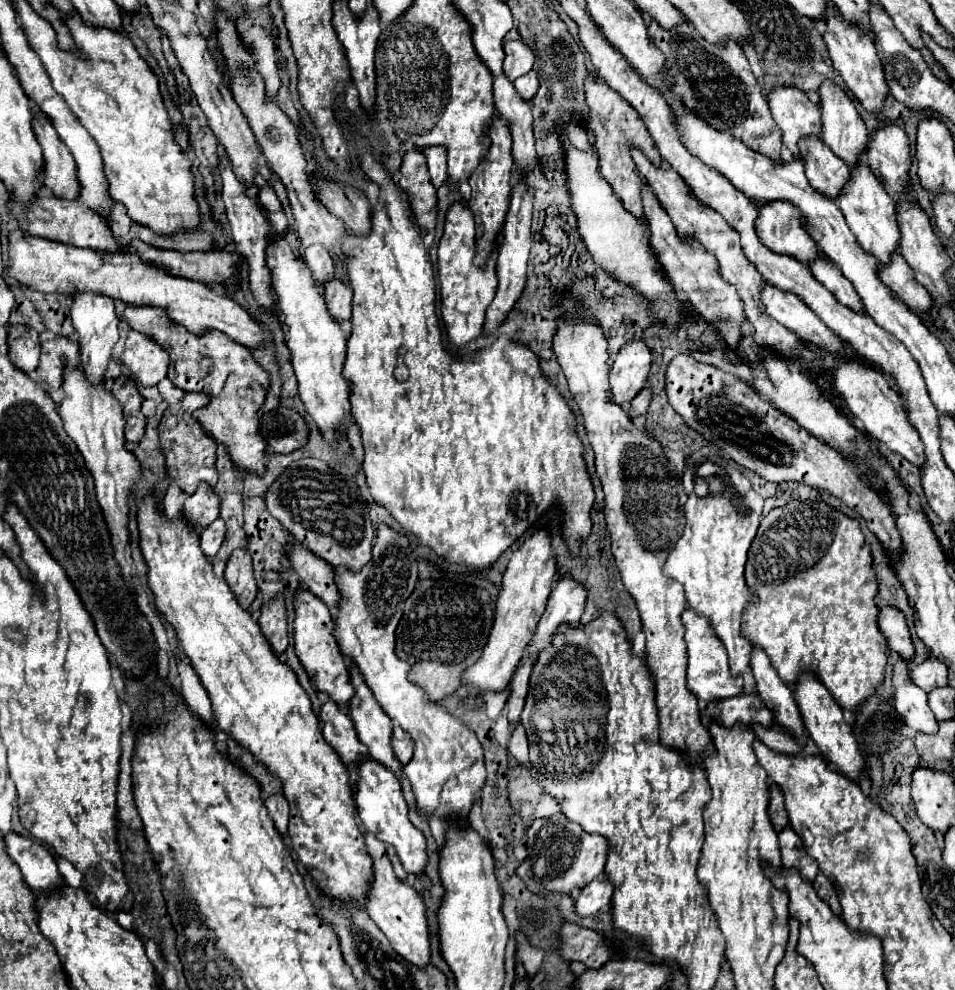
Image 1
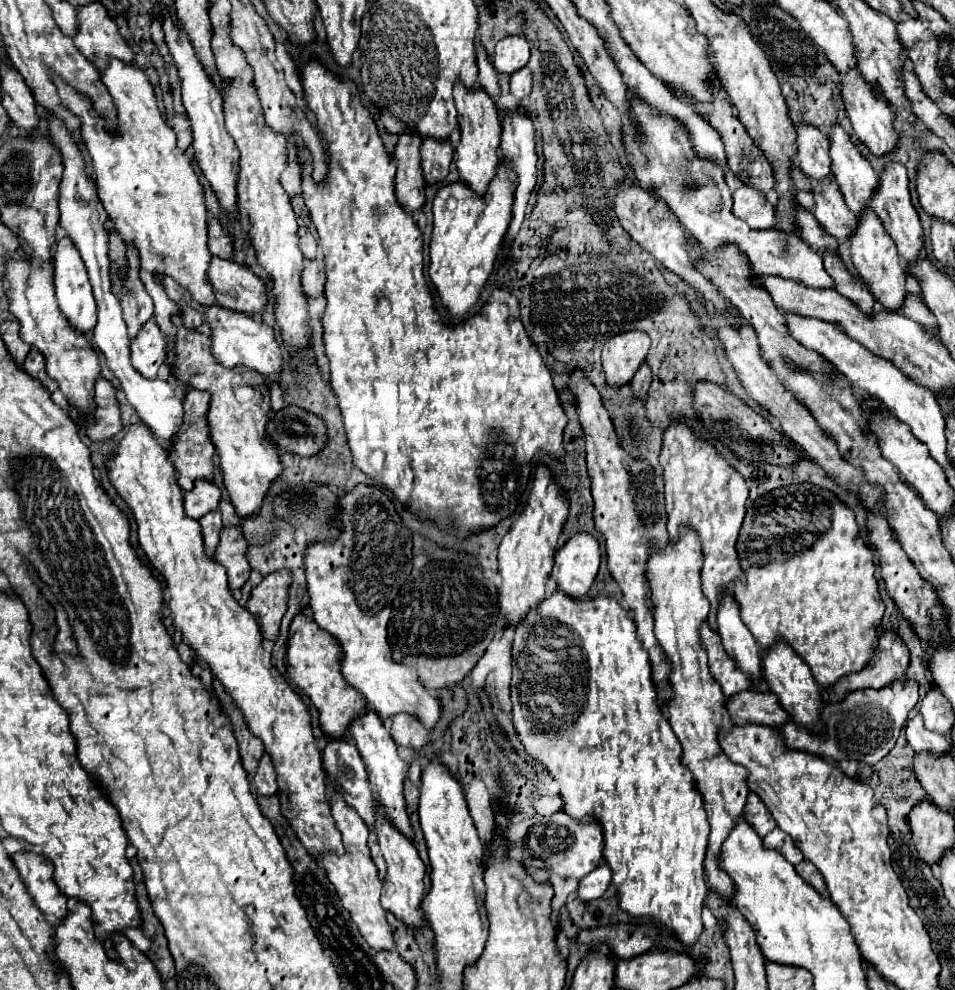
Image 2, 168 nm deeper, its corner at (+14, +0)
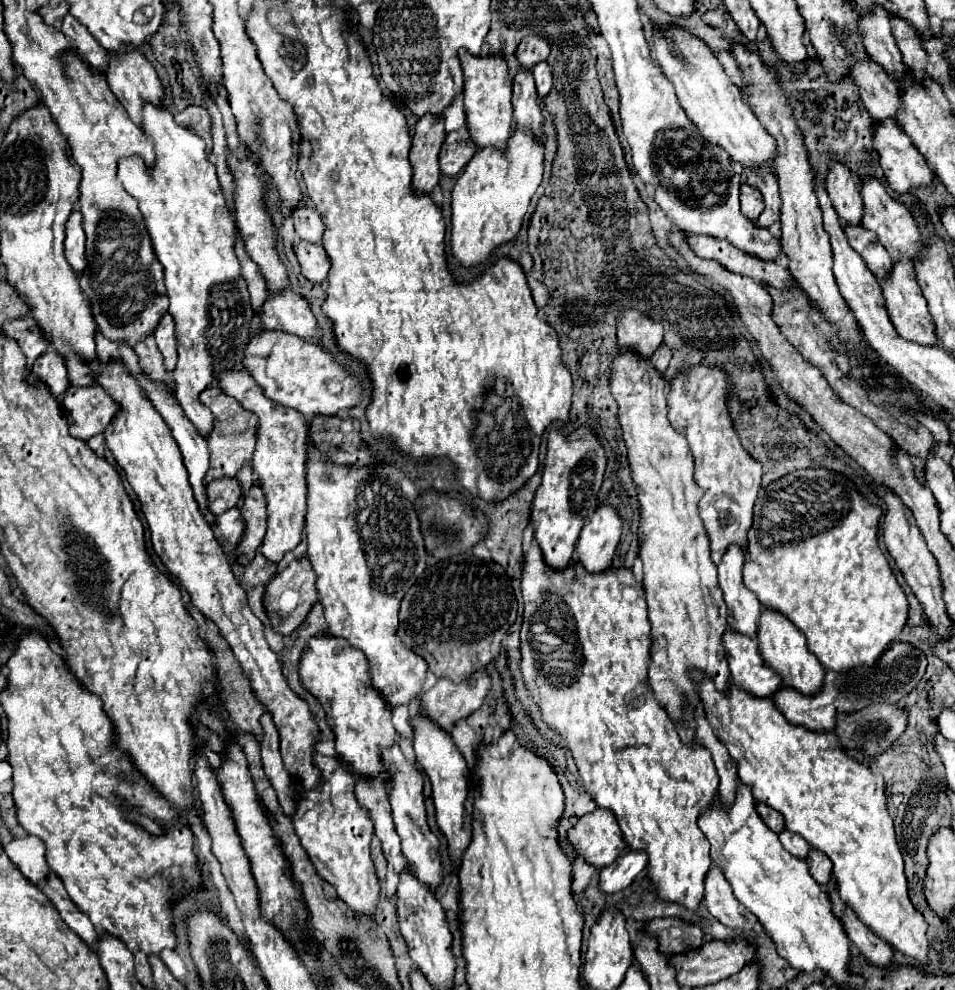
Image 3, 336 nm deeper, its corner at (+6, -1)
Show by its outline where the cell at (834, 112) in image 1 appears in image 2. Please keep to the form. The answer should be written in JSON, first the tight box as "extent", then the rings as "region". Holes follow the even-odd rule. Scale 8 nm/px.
{"extent":[829,123,879,215],"region":[[[837,123],[829,127],[829,157],[831,173],[839,183],[845,203],[857,215],[861,207],[869,205],[879,177],[871,163],[853,145],[845,129]]]}

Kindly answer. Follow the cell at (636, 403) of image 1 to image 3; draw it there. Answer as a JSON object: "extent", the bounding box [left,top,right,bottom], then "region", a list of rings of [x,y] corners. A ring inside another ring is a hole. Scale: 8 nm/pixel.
{"extent":[649,344,671,372],"region":[[[661,344],[661,346],[653,352],[653,356],[651,356],[649,360],[653,362],[653,366],[655,366],[659,372],[665,372],[665,370],[667,370],[667,364],[669,364],[669,360],[671,360],[671,350],[669,350],[669,346],[667,346],[667,344]]]}

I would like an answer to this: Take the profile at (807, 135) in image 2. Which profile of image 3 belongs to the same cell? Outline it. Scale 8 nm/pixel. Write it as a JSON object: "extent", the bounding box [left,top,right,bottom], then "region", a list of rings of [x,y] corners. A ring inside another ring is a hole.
{"extent":[825,162,863,224],"region":[[[831,162],[825,188],[829,192],[829,198],[833,200],[839,218],[845,224],[861,224],[863,200],[857,188],[857,176],[851,174],[843,164]]]}

